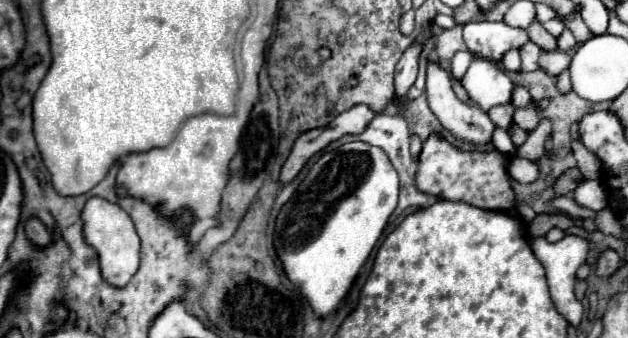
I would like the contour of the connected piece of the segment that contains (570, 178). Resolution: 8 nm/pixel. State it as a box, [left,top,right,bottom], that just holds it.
[554,167,582,195]

